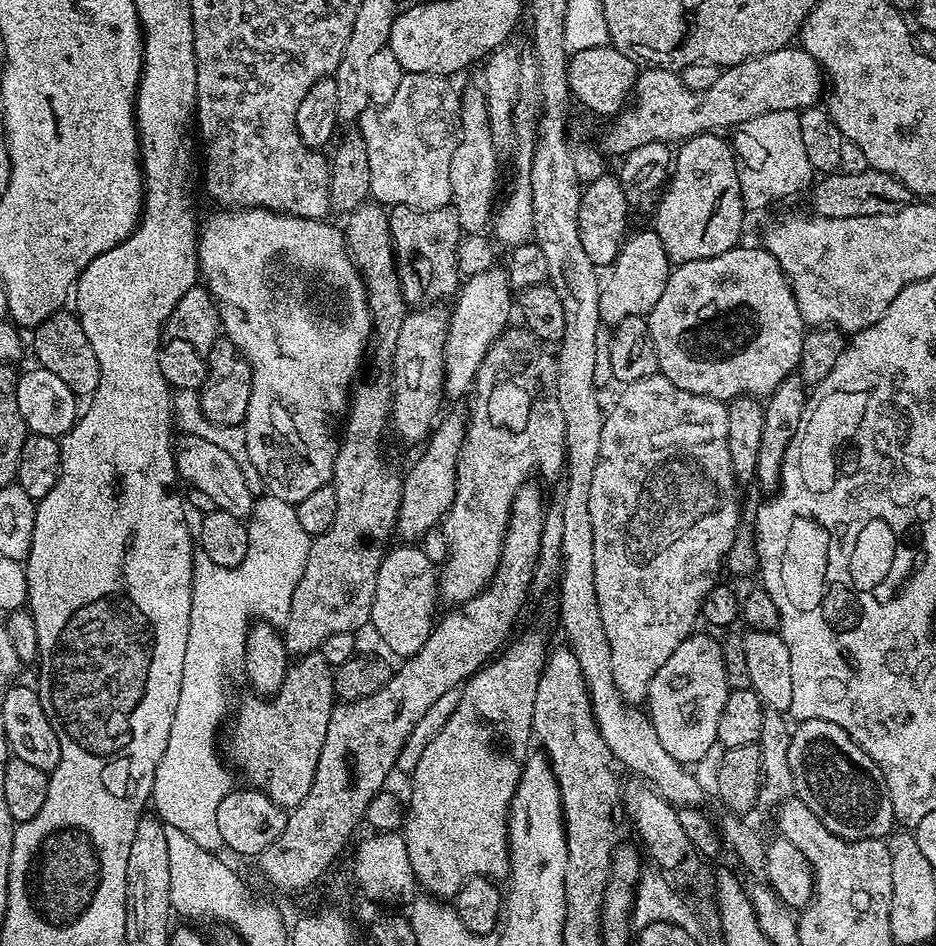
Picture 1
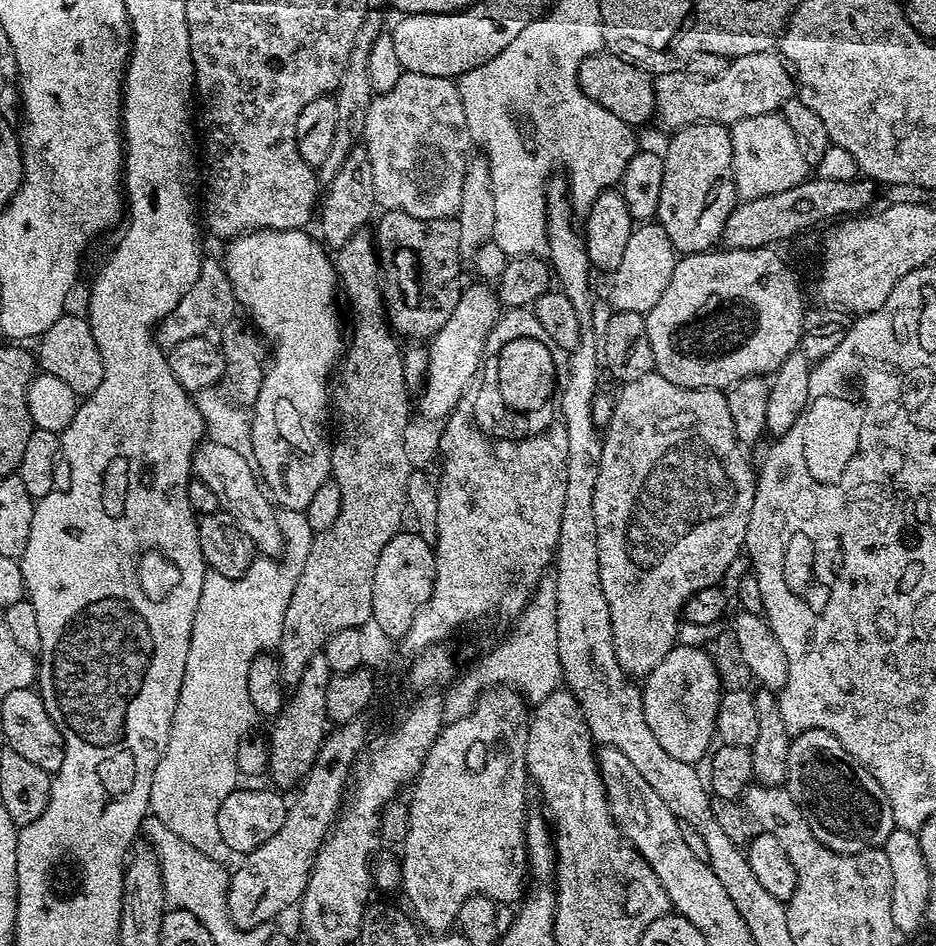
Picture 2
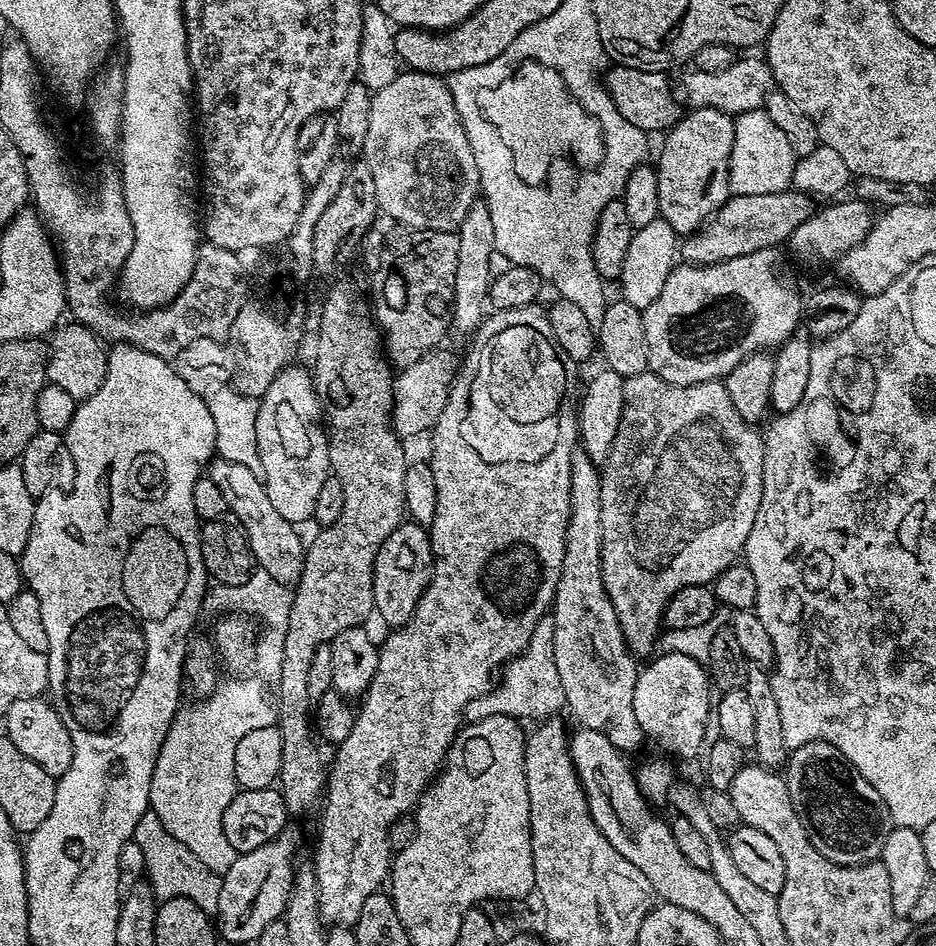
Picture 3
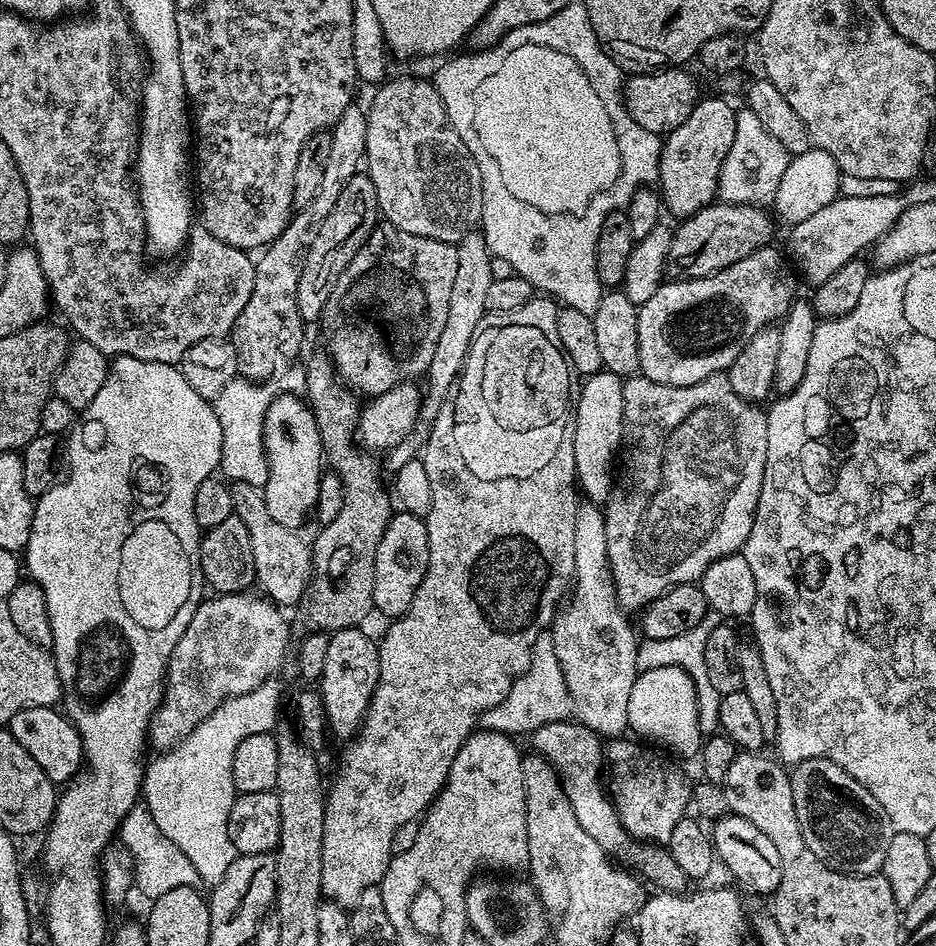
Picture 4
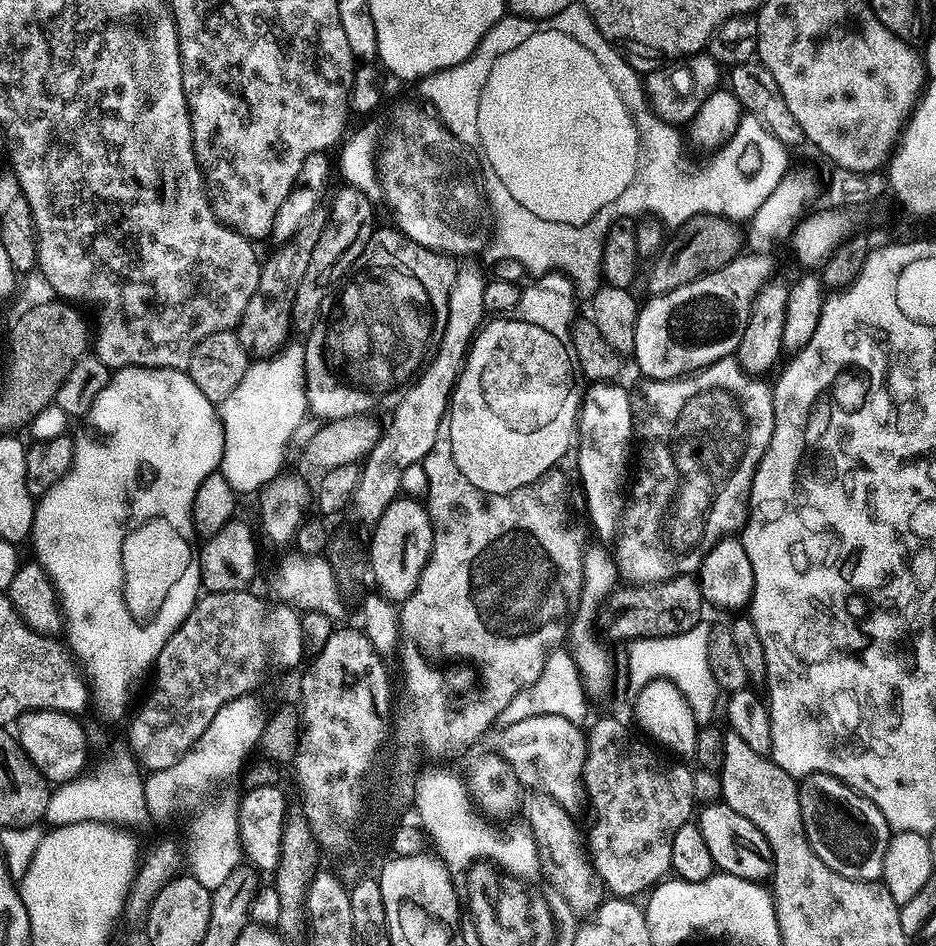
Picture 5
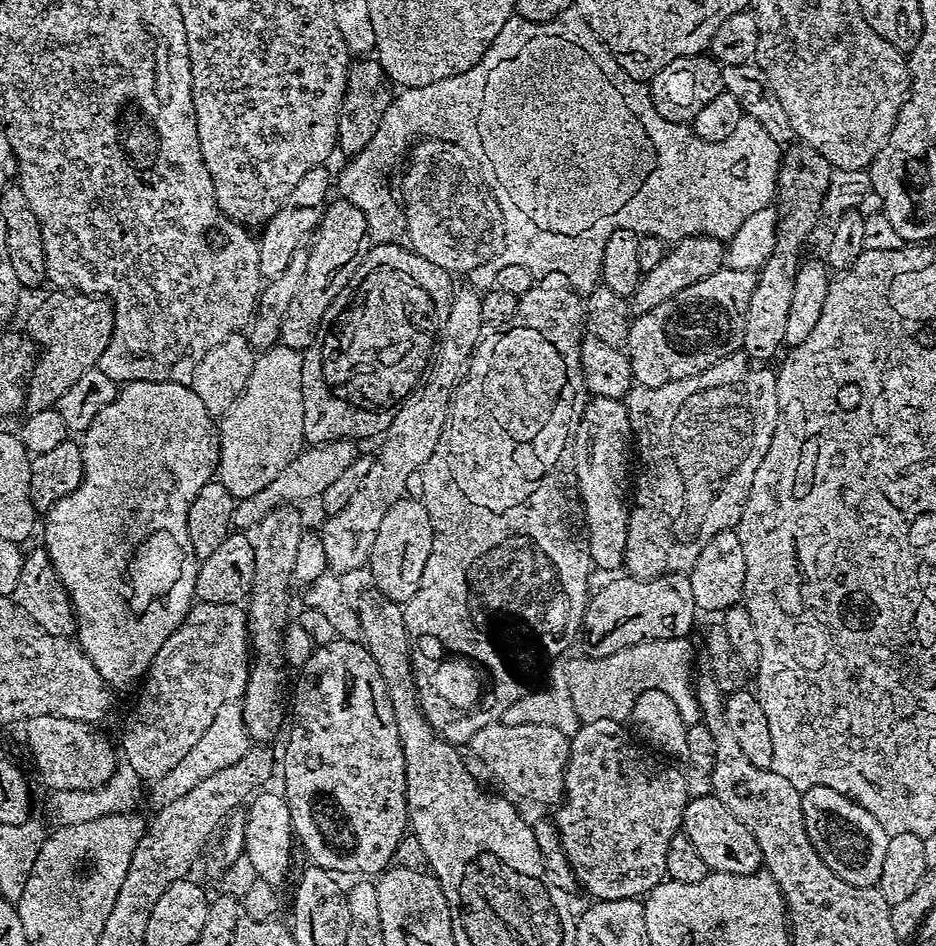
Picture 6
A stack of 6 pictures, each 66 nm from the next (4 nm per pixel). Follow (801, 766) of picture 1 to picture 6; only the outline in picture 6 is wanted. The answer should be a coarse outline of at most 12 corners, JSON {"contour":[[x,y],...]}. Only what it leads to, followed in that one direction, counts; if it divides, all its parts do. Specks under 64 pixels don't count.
{"contour":[[807,785],[806,834],[842,882],[879,885],[889,838],[847,792]]}

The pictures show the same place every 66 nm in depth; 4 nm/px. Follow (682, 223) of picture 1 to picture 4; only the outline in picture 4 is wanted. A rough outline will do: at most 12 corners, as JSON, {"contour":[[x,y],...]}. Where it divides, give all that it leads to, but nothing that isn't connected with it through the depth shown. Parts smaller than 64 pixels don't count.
{"contour":[[716,96],[663,137],[658,191],[676,218],[717,199],[736,113]]}

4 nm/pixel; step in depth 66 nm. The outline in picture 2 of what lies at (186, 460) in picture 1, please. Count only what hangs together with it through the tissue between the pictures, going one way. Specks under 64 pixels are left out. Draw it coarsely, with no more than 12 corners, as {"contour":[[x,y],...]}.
{"contour":[[205,439],[192,474],[218,494],[260,556],[283,553],[277,509],[253,461]]}

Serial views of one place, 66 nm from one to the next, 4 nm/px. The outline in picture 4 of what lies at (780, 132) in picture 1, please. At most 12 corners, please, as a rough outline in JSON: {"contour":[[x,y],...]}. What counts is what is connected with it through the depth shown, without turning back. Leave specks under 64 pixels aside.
{"contour":[[737,111],[719,199],[775,197],[789,159],[758,114]]}

